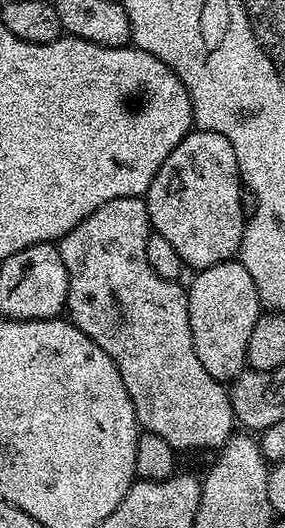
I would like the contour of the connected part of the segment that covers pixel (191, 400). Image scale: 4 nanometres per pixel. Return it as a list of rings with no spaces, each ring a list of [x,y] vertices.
[[[142,197],[118,198],[117,200],[109,200],[109,204],[97,208],[97,212],[93,212],[85,220],[81,220],[81,224],[77,224],[77,228],[73,228],[65,237],[60,238],[57,245],[61,252],[61,260],[65,264],[69,276],[69,292],[67,293],[65,310],[76,328],[85,336],[89,336],[89,340],[93,344],[97,344],[99,350],[104,350],[109,360],[113,360],[115,372],[125,382],[125,392],[129,392],[129,400],[135,409],[135,421],[146,433],[161,436],[161,440],[165,440],[165,444],[172,446],[176,452],[183,452],[183,450],[212,450],[215,452],[231,439],[231,435],[237,426],[235,413],[231,407],[231,395],[228,387],[224,383],[218,382],[213,376],[209,376],[209,372],[205,372],[201,360],[197,360],[197,352],[193,348],[193,332],[189,328],[189,304],[187,303],[186,289],[182,285],[179,287],[178,281],[165,280],[161,276],[157,276],[153,272],[153,268],[149,268],[147,241],[151,233],[153,231],[151,222],[147,218],[146,201]]]

